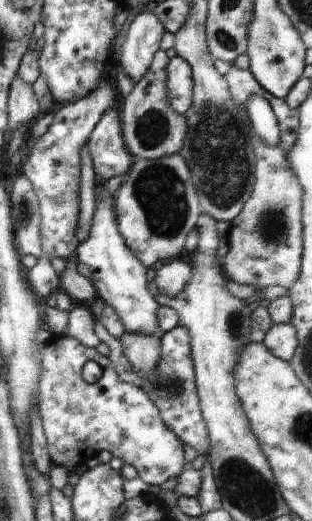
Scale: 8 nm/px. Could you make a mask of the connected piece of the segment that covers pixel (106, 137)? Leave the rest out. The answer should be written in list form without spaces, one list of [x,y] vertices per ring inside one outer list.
[[[118,104],[105,110],[87,141],[96,185],[106,183],[113,176],[124,177],[135,161],[122,137],[119,109]]]

